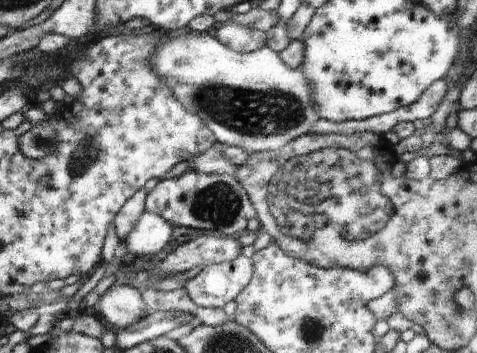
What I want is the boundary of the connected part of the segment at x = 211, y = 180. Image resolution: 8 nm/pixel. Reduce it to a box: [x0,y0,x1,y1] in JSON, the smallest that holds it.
[145,170,254,237]

